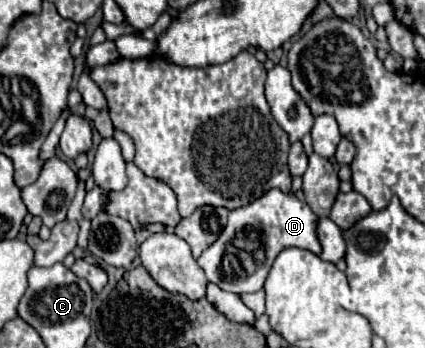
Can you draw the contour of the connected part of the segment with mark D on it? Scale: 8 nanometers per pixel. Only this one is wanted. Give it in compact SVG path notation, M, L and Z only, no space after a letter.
M271 189L257 201L229 211L227 227L223 229L219 239L207 251L203 251L197 263L205 271L207 279L221 289L231 293L255 293L263 289L265 277L275 257L283 249L301 247L315 255L321 253L317 239L317 221L319 217L305 201L297 199L295 193Z

